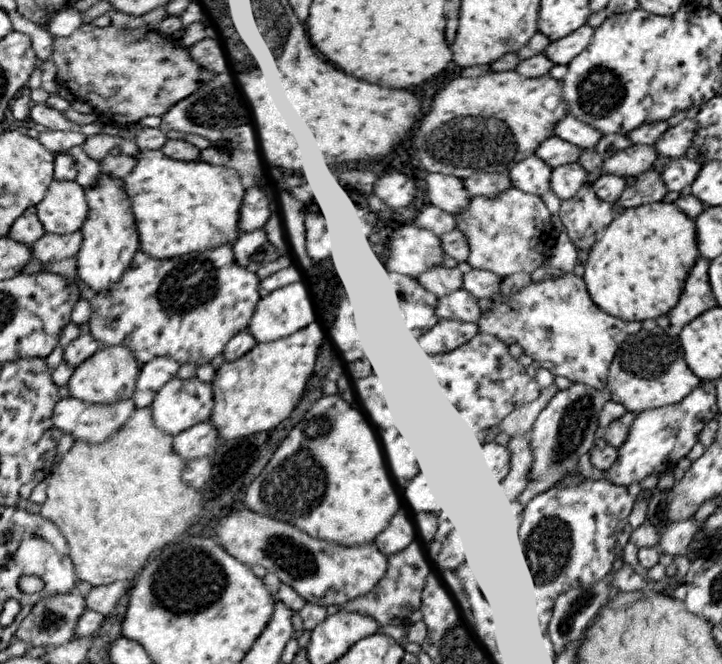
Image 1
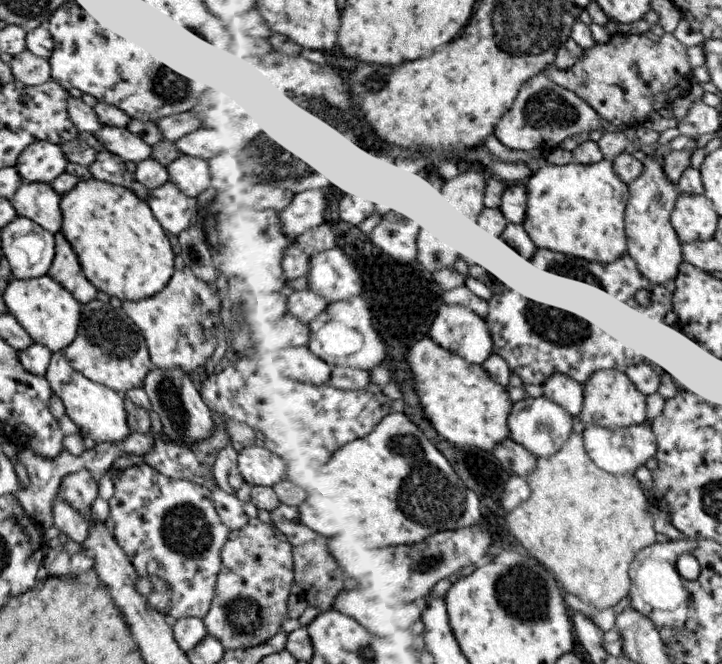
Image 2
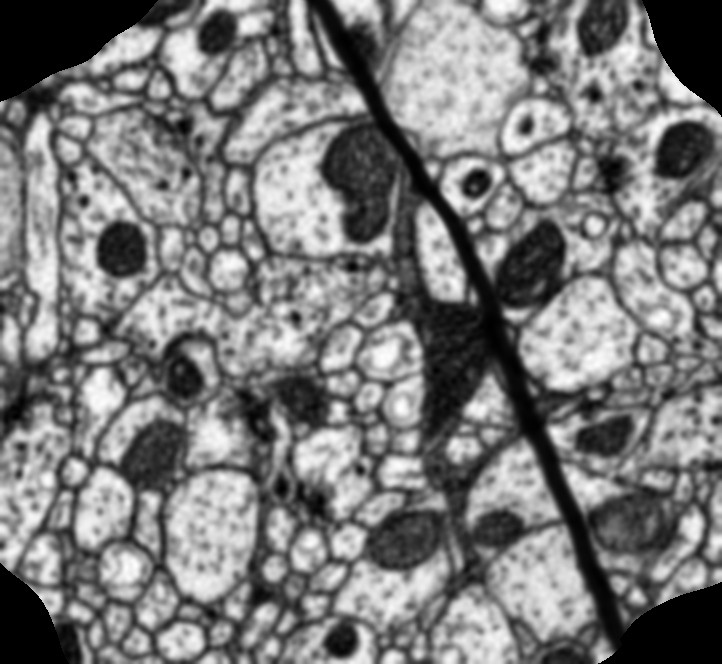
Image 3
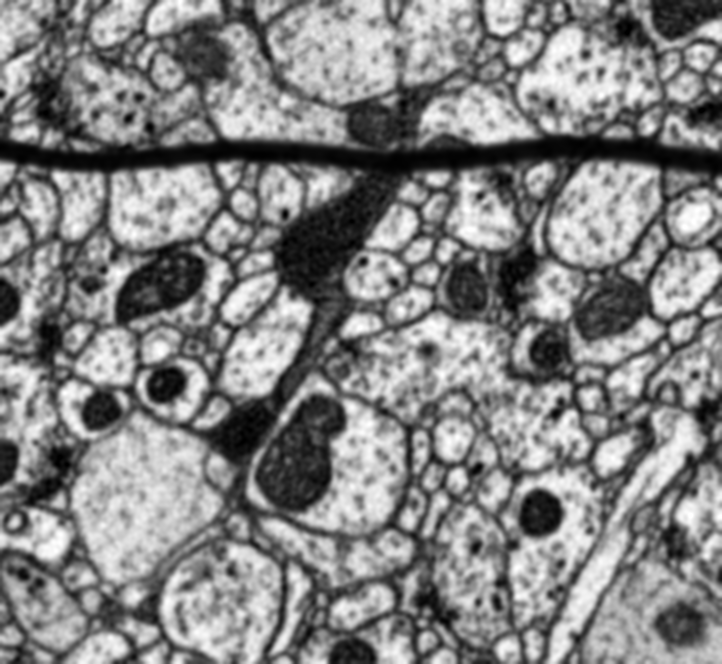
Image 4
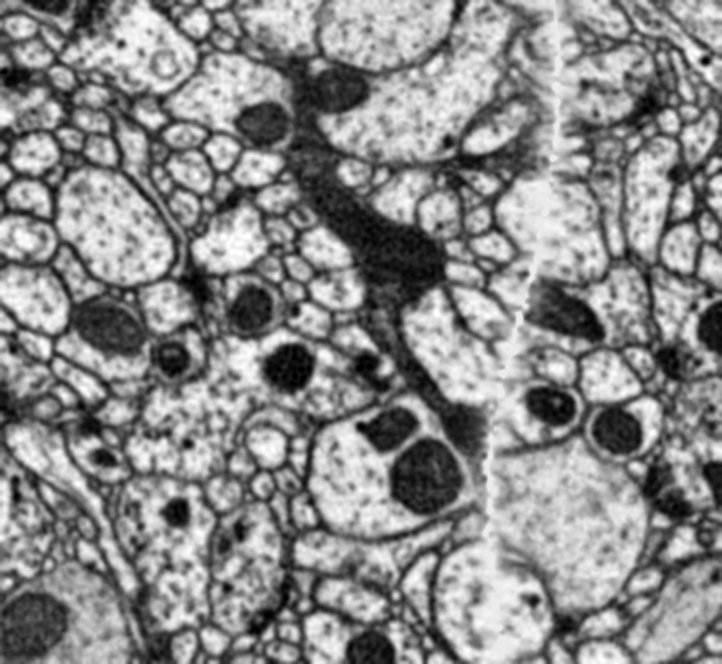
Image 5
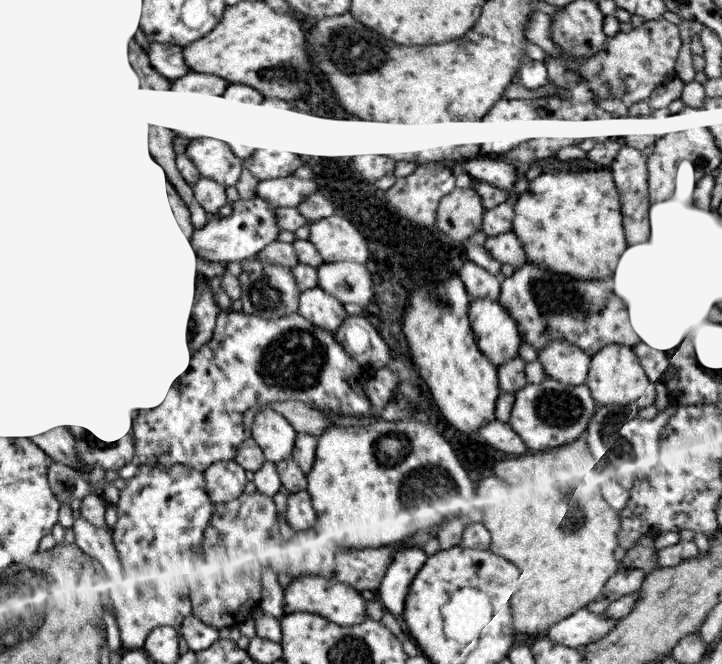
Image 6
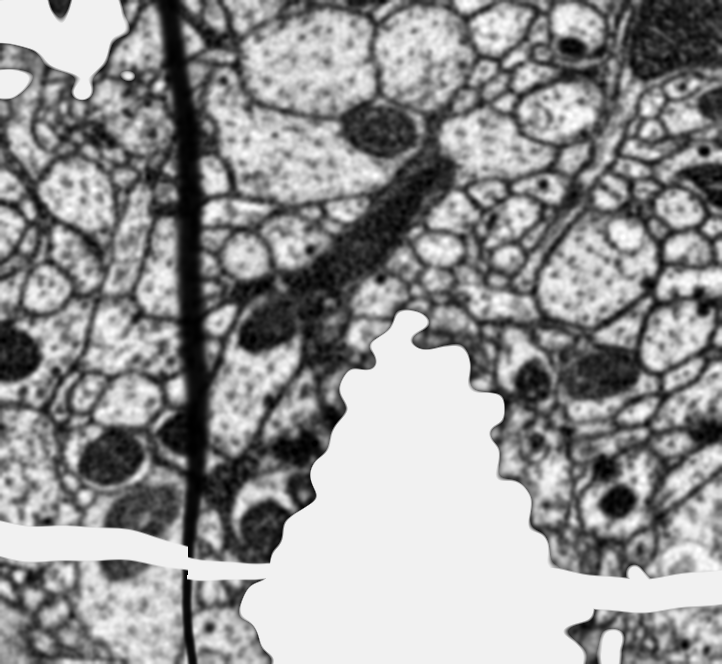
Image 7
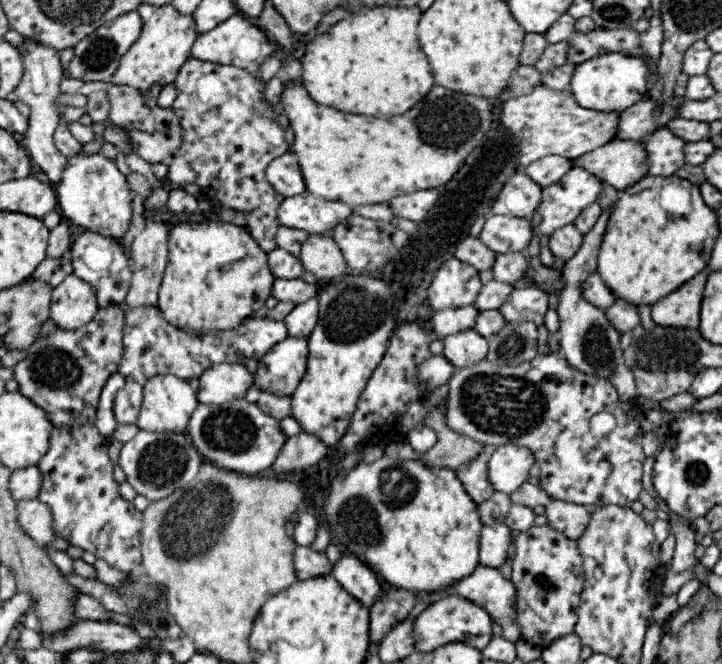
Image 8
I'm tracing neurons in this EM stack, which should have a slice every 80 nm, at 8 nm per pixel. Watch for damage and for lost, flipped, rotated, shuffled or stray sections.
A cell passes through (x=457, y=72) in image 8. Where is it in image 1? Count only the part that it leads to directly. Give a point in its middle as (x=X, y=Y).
(x=497, y=17)

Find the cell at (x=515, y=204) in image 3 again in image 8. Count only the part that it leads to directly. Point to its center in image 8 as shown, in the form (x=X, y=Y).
(x=223, y=385)

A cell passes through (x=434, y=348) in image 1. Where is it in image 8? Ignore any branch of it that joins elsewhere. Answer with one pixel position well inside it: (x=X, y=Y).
(x=463, y=350)

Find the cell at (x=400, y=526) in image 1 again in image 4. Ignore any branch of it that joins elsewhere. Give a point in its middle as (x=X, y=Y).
(x=410, y=514)

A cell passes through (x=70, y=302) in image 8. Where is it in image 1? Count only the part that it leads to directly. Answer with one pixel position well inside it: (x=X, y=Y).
(x=64, y=214)

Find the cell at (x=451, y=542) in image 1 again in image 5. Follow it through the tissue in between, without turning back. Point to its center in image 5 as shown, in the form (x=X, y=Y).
(x=224, y=493)

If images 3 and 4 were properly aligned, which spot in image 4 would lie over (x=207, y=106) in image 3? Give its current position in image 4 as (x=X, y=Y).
(x=393, y=602)

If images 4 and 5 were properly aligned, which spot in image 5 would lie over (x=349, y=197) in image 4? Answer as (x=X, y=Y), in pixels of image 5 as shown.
(x=374, y=216)

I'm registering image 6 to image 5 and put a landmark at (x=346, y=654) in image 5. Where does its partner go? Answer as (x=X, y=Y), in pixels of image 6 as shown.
(x=326, y=657)

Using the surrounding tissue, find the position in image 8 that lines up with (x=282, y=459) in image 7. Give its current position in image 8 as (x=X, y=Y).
(x=368, y=444)

